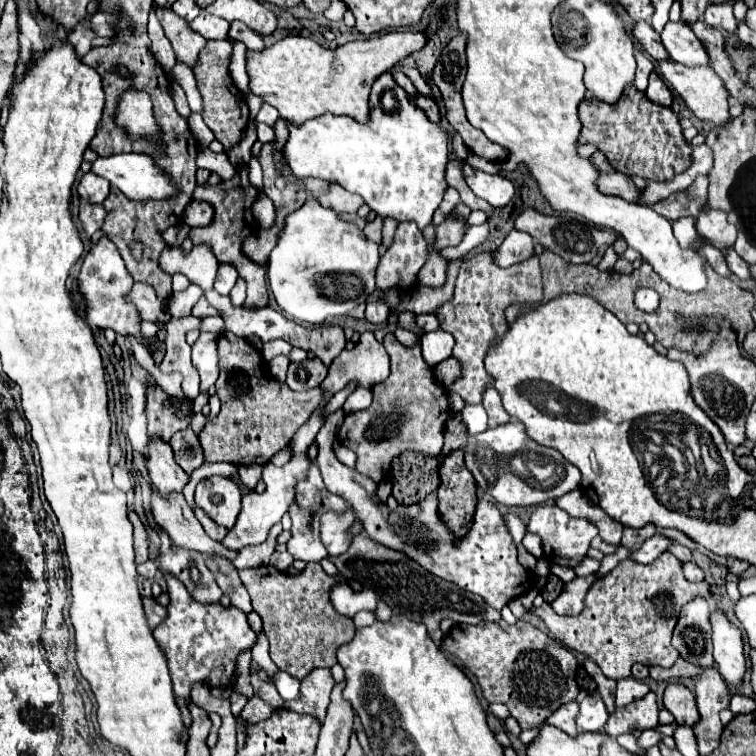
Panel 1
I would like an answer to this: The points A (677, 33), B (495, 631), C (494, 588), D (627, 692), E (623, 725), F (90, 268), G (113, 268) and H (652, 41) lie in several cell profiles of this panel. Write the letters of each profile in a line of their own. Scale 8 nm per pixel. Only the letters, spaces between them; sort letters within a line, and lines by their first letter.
A
B
C
D
E
F G
H

